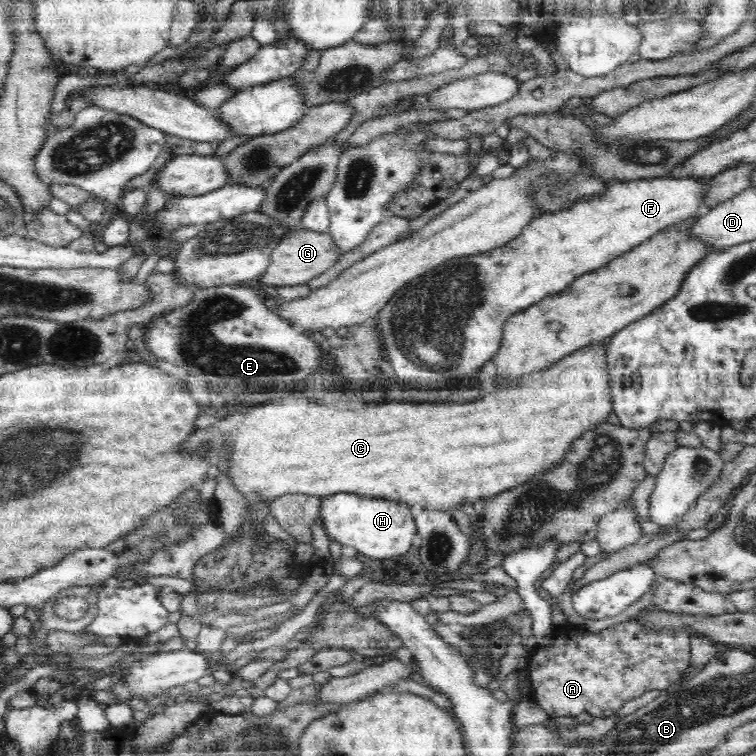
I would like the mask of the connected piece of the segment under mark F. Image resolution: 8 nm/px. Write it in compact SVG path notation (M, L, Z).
M661 177L656 179L644 180L616 180L616 186L612 186L612 190L608 191L608 198L600 197L600 202L580 202L580 206L576 206L576 210L566 209L564 214L552 213L552 218L540 218L535 216L527 226L522 230L519 236L516 236L511 242L505 246L499 246L488 253L472 254L470 257L458 257L452 261L444 262L444 266L440 265L440 270L432 269L432 274L424 276L424 278L416 278L416 282L408 282L403 286L386 306L378 312L378 327L386 339L387 359L389 368L394 368L394 372L398 372L398 378L402 378L408 388L416 386L418 382L422 382L422 388L412 388L412 390L442 390L442 388L456 388L460 386L462 378L474 376L474 372L478 372L480 366L484 366L490 358L494 357L498 352L499 346L503 338L504 323L516 313L527 309L529 306L535 305L543 298L550 297L553 294L562 292L567 286L576 280L576 277L598 270L613 258L628 252L631 248L639 246L642 242L646 242L656 236L668 226L674 226L692 216L699 216L703 211L707 210L704 204L705 186L709 180L682 180L671 177Z

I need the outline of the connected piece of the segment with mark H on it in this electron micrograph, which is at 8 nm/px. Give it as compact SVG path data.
M354 493L321 497L319 518L332 545L352 546L357 552L380 560L408 552L417 533L408 505Z

